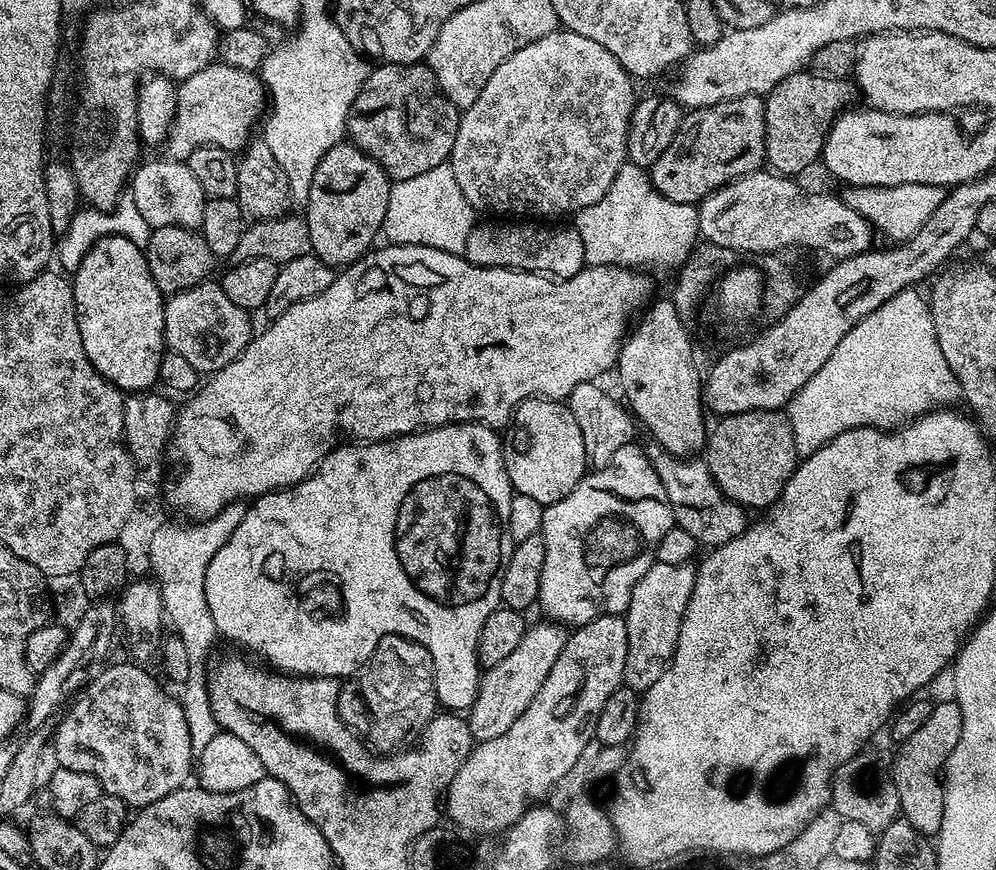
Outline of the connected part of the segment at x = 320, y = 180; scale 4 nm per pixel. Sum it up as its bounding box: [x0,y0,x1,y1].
[306,142,392,270]

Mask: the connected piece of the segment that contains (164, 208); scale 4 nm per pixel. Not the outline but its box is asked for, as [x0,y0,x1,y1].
[130,158,206,229]

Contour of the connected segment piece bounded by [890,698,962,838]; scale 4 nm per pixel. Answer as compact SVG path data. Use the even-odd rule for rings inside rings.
M948 698L939 704L933 703L930 718L922 722L921 728L910 738L899 741L896 757L890 764L890 775L898 790L900 816L914 830L918 830L929 838L935 837L942 826L942 810L944 809L944 782L942 773L944 763L948 760L950 750L958 746L958 738L962 734L962 710L955 699Z

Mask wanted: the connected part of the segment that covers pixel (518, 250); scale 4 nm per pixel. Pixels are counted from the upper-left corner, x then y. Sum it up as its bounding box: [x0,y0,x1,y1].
[463,222,585,280]

